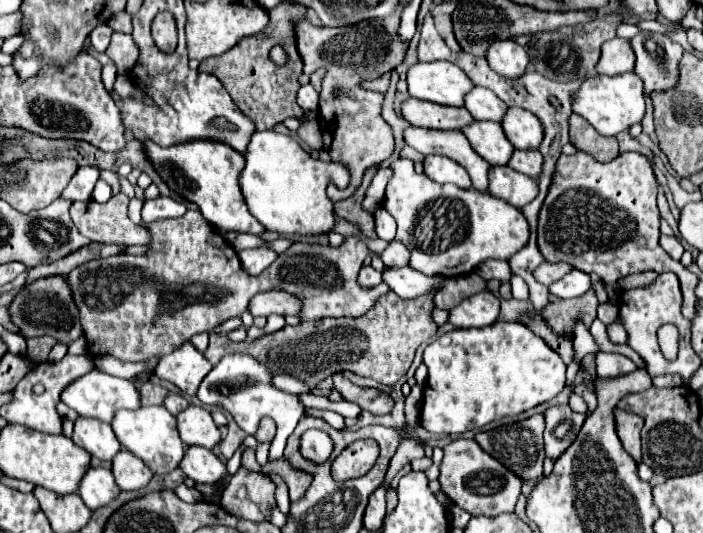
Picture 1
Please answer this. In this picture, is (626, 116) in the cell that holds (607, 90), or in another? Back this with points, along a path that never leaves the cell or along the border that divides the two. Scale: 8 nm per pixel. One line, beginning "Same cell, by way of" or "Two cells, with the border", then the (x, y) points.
Same cell, by way of (614, 106)

